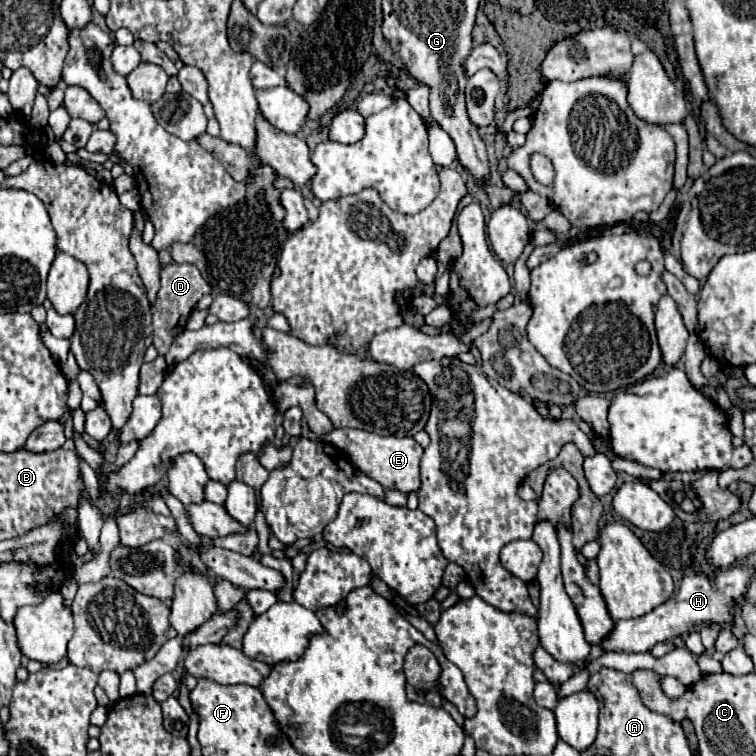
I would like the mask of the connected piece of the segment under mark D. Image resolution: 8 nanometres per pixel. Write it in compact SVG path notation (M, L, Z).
M170 263L164 265L160 271L160 291L152 305L152 321L154 321L154 347L160 355L166 355L174 337L186 329L186 321L196 307L196 303L202 299L202 295L210 293L212 287L204 281L200 271L194 265L178 265Z

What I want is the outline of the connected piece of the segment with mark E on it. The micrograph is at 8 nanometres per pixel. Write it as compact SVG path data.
M334 429L326 437L322 437L328 443L334 443L340 451L350 455L350 461L360 471L366 471L372 479L376 479L384 489L396 489L402 493L412 493L420 489L420 459L422 459L422 447L412 437L382 437L376 433L368 433L362 429Z

